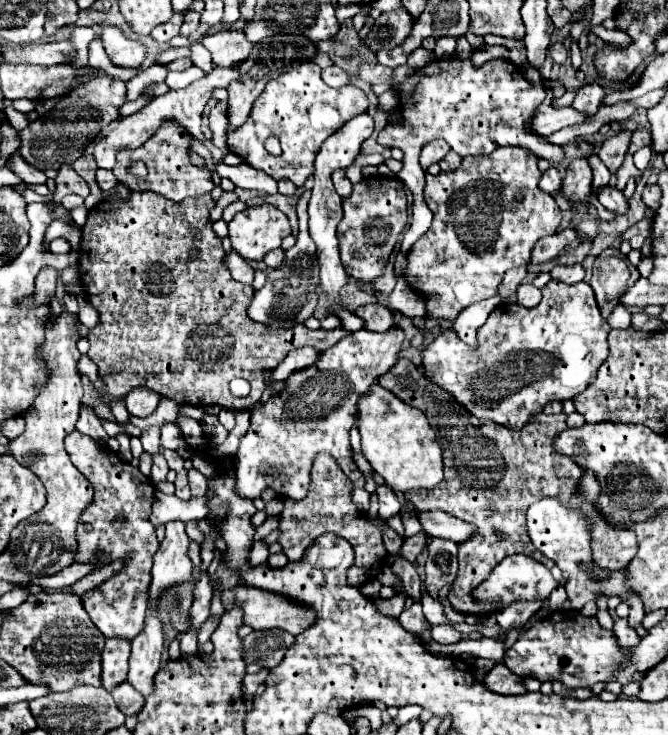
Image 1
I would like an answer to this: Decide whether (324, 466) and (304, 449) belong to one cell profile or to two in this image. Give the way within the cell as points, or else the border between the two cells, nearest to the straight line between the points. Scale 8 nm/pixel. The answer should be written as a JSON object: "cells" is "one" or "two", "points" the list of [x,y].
{"cells":"two","points":[[311,481],[312,464],[315,462],[316,455],[320,453],[329,454],[333,459],[336,459],[338,466],[343,471]]}

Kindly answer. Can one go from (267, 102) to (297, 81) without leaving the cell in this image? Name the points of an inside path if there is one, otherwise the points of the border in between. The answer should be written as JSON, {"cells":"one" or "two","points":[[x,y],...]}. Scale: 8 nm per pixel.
{"cells":"one","points":[[284,96]]}

